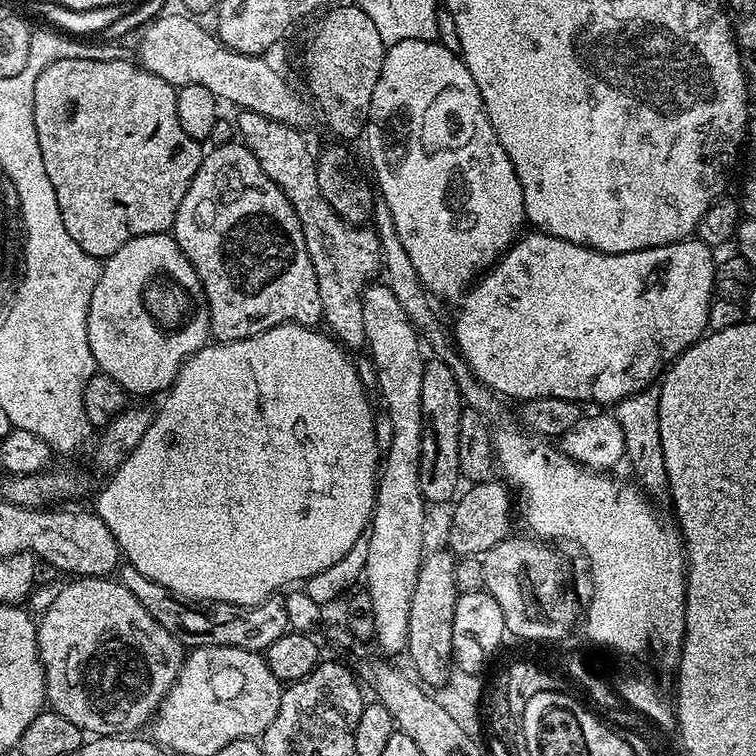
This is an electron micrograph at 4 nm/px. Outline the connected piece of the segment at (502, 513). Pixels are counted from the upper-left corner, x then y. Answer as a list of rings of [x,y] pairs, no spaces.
[[[500,478],[483,480],[466,488],[459,493],[458,499],[453,503],[454,516],[451,519],[446,544],[457,557],[480,558],[496,543],[508,538],[513,531],[511,528],[514,496],[509,485]]]

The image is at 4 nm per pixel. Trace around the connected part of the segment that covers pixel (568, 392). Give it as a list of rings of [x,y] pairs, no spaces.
[[[539,230],[529,231],[529,236],[521,235],[519,239],[490,268],[487,269],[463,293],[459,299],[460,309],[456,312],[456,334],[454,344],[459,349],[469,370],[488,388],[501,397],[517,396],[520,402],[525,400],[541,400],[544,396],[559,400],[593,400],[596,406],[615,406],[620,401],[632,396],[635,392],[649,387],[661,375],[662,369],[669,362],[681,356],[689,346],[705,335],[708,324],[708,307],[714,301],[714,274],[716,264],[712,256],[713,249],[695,238],[679,240],[666,246],[643,248],[633,252],[599,252],[586,244],[566,242],[562,238],[554,238]]]

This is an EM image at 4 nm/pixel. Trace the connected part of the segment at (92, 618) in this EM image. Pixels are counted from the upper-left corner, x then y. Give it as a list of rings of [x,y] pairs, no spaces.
[[[81,576],[72,578],[67,581],[69,584],[57,591],[54,602],[39,617],[36,626],[36,641],[40,647],[40,662],[44,665],[44,691],[46,693],[47,703],[50,705],[51,711],[62,714],[62,718],[70,718],[70,722],[74,722],[74,726],[78,726],[85,734],[92,736],[124,736],[125,734],[136,734],[140,727],[147,725],[160,709],[160,704],[166,698],[166,694],[174,686],[174,682],[178,678],[180,668],[184,664],[186,655],[185,645],[179,640],[175,640],[170,634],[170,630],[162,630],[162,626],[158,626],[158,622],[154,622],[154,618],[146,610],[146,606],[142,606],[142,602],[138,602],[138,598],[134,598],[134,594],[119,579],[109,578],[106,576]]]

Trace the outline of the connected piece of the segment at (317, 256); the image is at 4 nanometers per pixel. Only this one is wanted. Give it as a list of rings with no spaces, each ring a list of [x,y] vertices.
[[[245,111],[239,113],[238,125],[245,139],[244,147],[258,158],[262,170],[266,170],[282,194],[286,194],[290,206],[294,206],[294,214],[298,214],[306,250],[318,278],[318,294],[322,294],[323,323],[329,324],[345,345],[363,345],[366,333],[362,322],[362,294],[377,279],[376,271],[379,273],[382,268],[378,236],[371,227],[351,224],[334,214],[330,202],[322,198],[318,190],[316,156],[308,149],[301,129],[291,128],[257,112]]]

